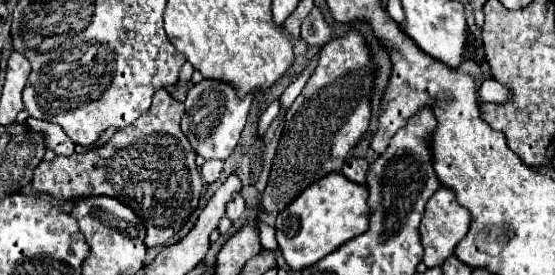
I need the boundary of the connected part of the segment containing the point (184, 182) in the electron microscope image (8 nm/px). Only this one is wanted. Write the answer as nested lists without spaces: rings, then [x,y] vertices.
[[[159,89],[153,97],[151,109],[141,115],[135,125],[119,129],[109,143],[105,143],[99,149],[91,149],[87,153],[73,153],[71,157],[55,157],[53,161],[43,161],[33,175],[33,189],[41,191],[45,195],[51,195],[55,199],[75,199],[75,197],[95,197],[95,195],[107,195],[113,199],[119,199],[127,207],[143,219],[143,225],[147,229],[145,243],[147,247],[163,245],[171,235],[175,235],[189,219],[189,215],[197,209],[203,179],[195,165],[195,151],[191,149],[187,137],[179,129],[179,121],[183,117],[183,103],[175,101],[165,89]]]

